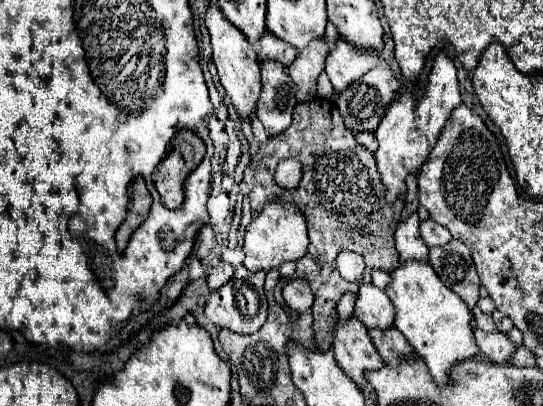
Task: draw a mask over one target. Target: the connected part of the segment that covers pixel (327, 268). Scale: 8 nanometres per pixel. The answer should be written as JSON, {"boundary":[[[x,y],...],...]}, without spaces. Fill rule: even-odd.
{"boundary":[[[315,98],[311,102],[301,102],[295,108],[291,126],[277,136],[271,136],[269,142],[253,156],[245,174],[251,184],[249,200],[251,208],[259,212],[267,198],[287,198],[295,202],[307,216],[309,226],[309,250],[297,260],[297,272],[293,278],[305,278],[313,290],[313,328],[315,328],[315,346],[319,350],[329,350],[329,330],[331,316],[335,316],[335,306],[345,292],[357,292],[359,282],[347,282],[339,276],[335,258],[343,250],[359,252],[365,258],[363,282],[371,282],[371,270],[391,270],[399,262],[399,252],[395,248],[395,226],[401,220],[401,210],[405,198],[399,196],[395,204],[385,200],[385,184],[375,166],[375,156],[357,154],[363,150],[361,144],[353,138],[353,132],[345,128],[339,110],[333,102]],[[295,158],[303,166],[303,178],[295,190],[285,190],[275,182],[275,168],[281,160]]]}

